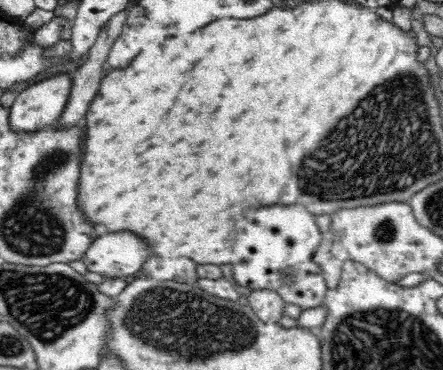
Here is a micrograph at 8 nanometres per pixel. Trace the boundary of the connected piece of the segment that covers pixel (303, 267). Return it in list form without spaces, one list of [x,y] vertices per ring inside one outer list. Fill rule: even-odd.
[[[270,205],[256,209],[252,219],[244,219],[244,229],[234,235],[234,247],[231,252],[232,279],[240,286],[252,290],[270,290],[276,292],[284,303],[297,305],[302,310],[322,305],[326,291],[329,288],[321,267],[313,260],[316,248],[324,236],[316,226],[314,216],[302,205]],[[282,273],[293,273],[291,284],[282,282]]]

